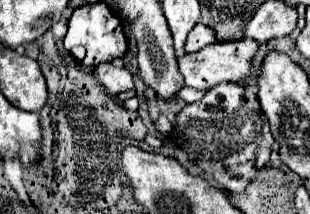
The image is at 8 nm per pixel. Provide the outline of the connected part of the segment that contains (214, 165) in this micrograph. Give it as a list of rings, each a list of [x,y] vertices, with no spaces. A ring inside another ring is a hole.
[[[231,82],[219,84],[199,102],[187,104],[177,116],[173,136],[187,158],[201,166],[217,186],[225,190],[247,188],[255,172],[267,164],[273,144],[273,134],[261,106],[257,104],[255,90]]]

